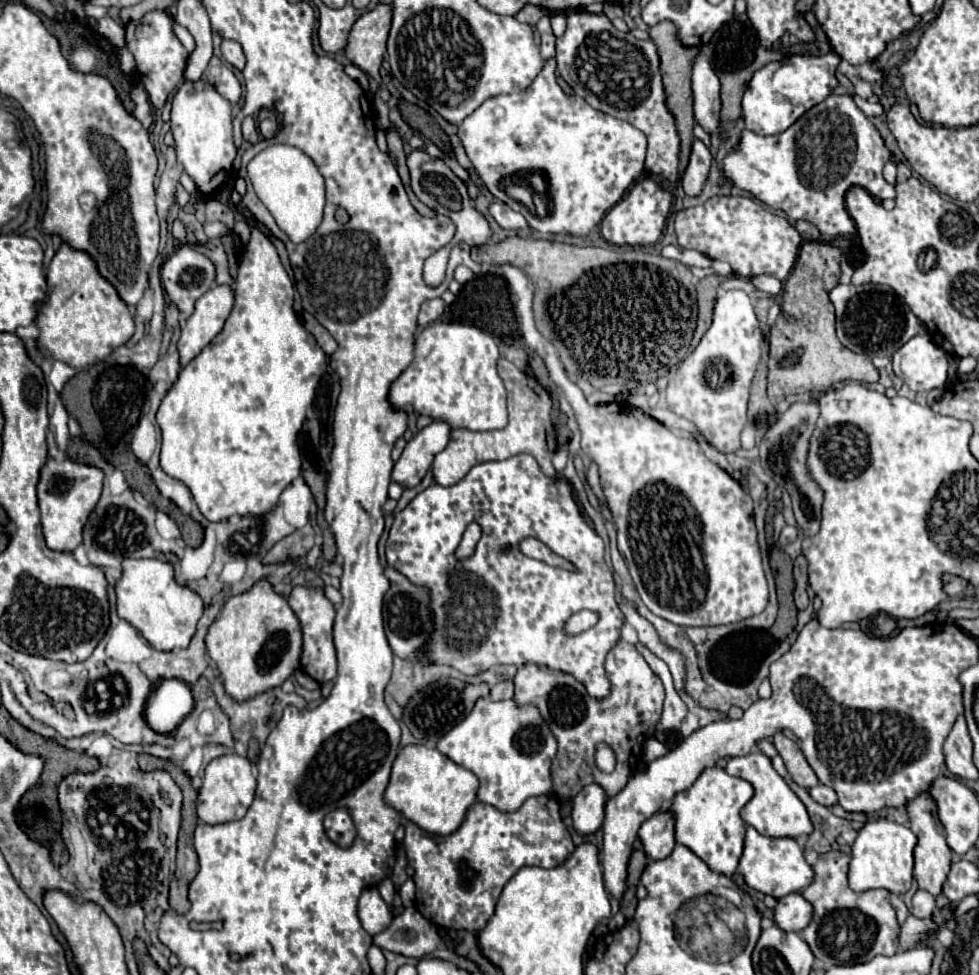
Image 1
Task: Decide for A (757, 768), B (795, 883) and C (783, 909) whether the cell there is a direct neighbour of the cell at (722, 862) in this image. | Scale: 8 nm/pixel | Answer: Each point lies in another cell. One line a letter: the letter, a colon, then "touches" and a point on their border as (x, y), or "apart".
A: touches (749, 800)
B: touches (742, 849)
C: apart

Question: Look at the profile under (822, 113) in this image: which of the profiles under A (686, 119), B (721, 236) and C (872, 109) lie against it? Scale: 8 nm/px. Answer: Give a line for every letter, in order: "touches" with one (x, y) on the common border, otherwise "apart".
A: apart
B: touches (763, 204)
C: touches (859, 108)

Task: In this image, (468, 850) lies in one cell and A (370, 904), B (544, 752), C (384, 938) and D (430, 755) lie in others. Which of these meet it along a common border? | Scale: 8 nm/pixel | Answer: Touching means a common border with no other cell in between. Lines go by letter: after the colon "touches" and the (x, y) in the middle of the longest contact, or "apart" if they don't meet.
A: apart
B: touches (517, 808)
C: touches (424, 916)
D: touches (442, 835)

